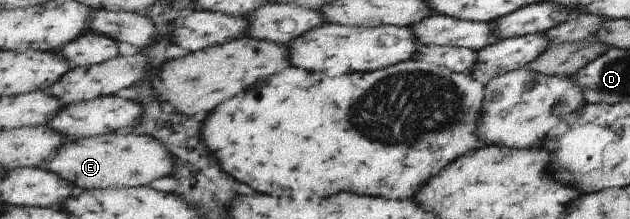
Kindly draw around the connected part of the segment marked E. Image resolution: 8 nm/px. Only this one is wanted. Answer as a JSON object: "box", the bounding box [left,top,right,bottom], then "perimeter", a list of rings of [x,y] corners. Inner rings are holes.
{"box":[43,131,173,190],"perimeter":[[[133,131],[115,132],[99,137],[69,138],[67,145],[43,165],[57,175],[63,175],[79,190],[105,189],[105,187],[139,187],[153,179],[167,177],[173,171],[173,159],[163,143],[149,135],[134,134]]]}

